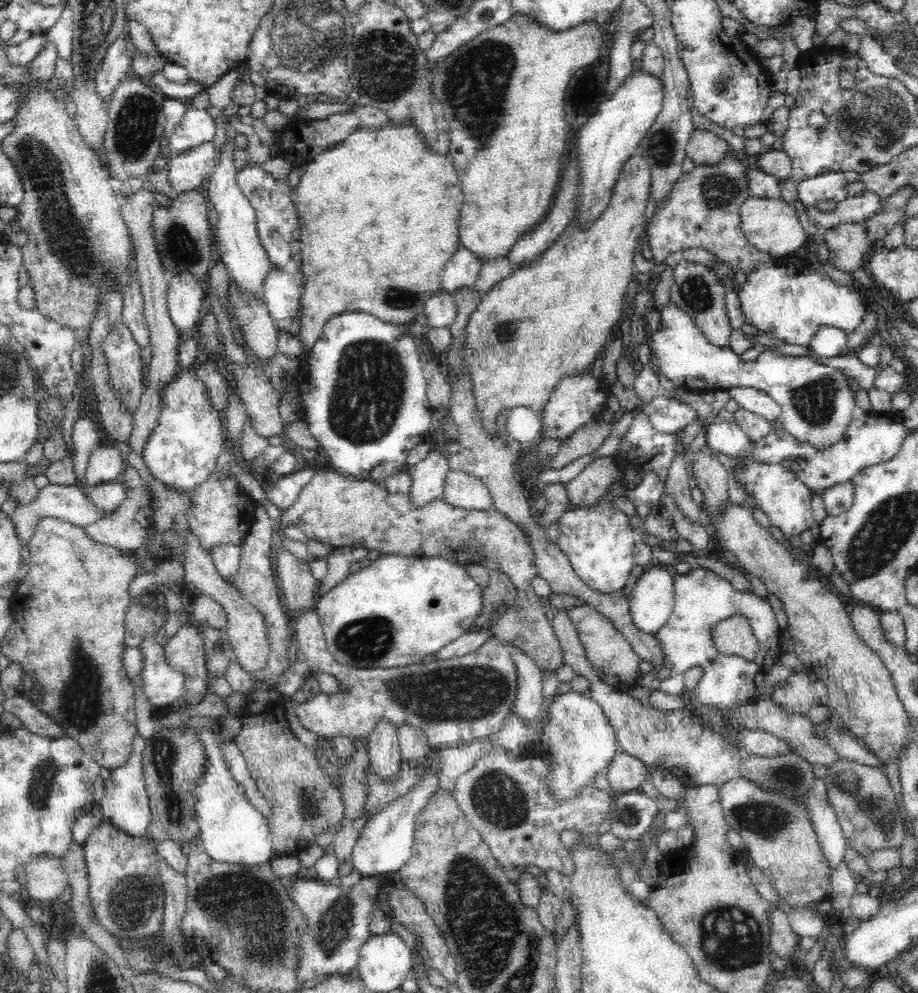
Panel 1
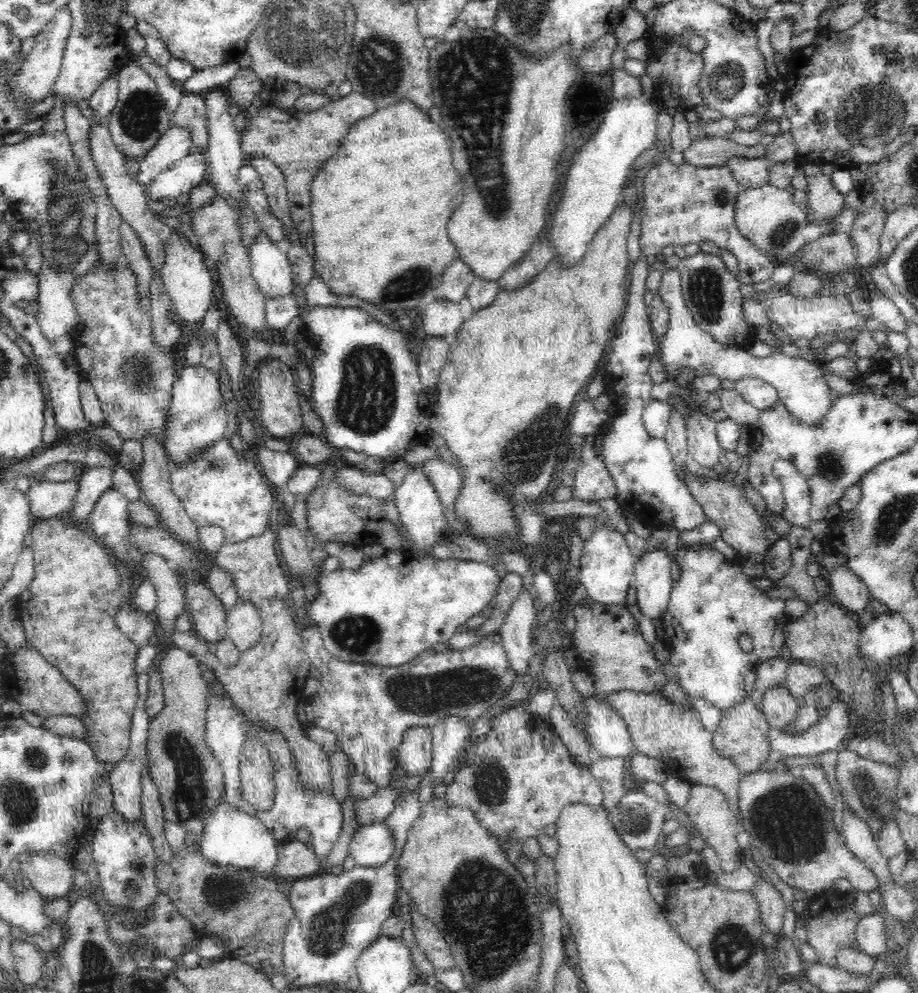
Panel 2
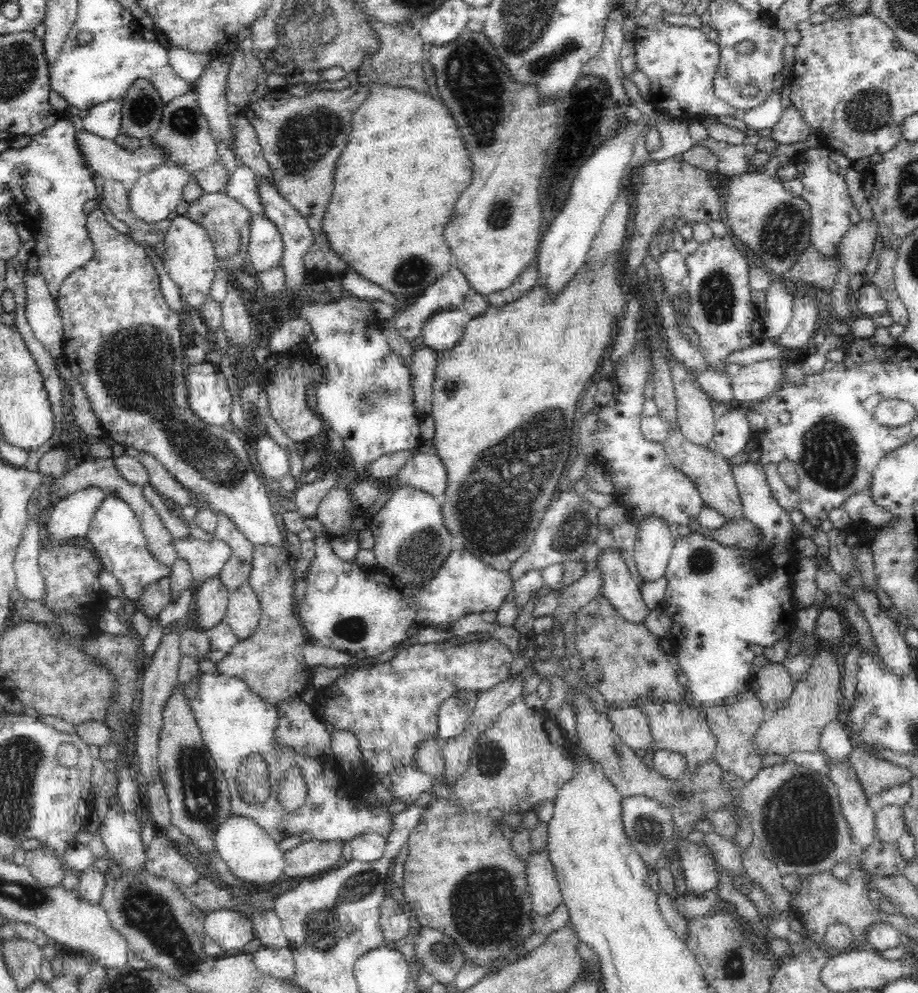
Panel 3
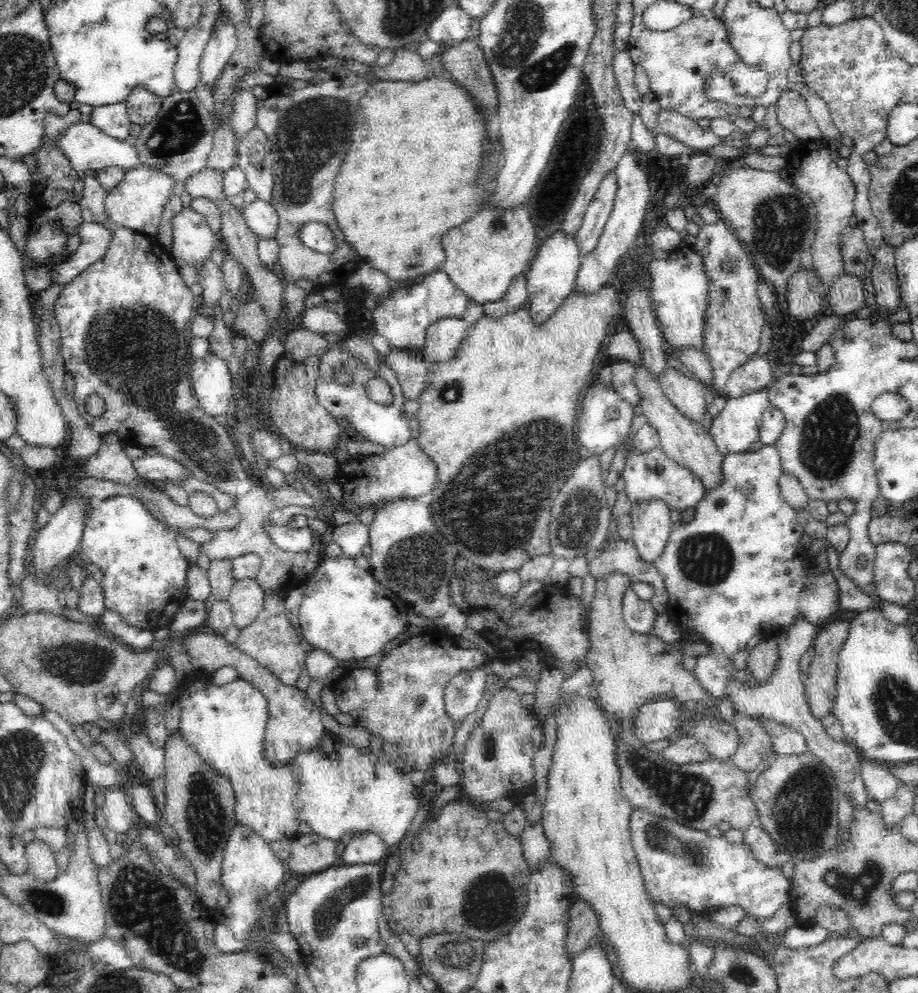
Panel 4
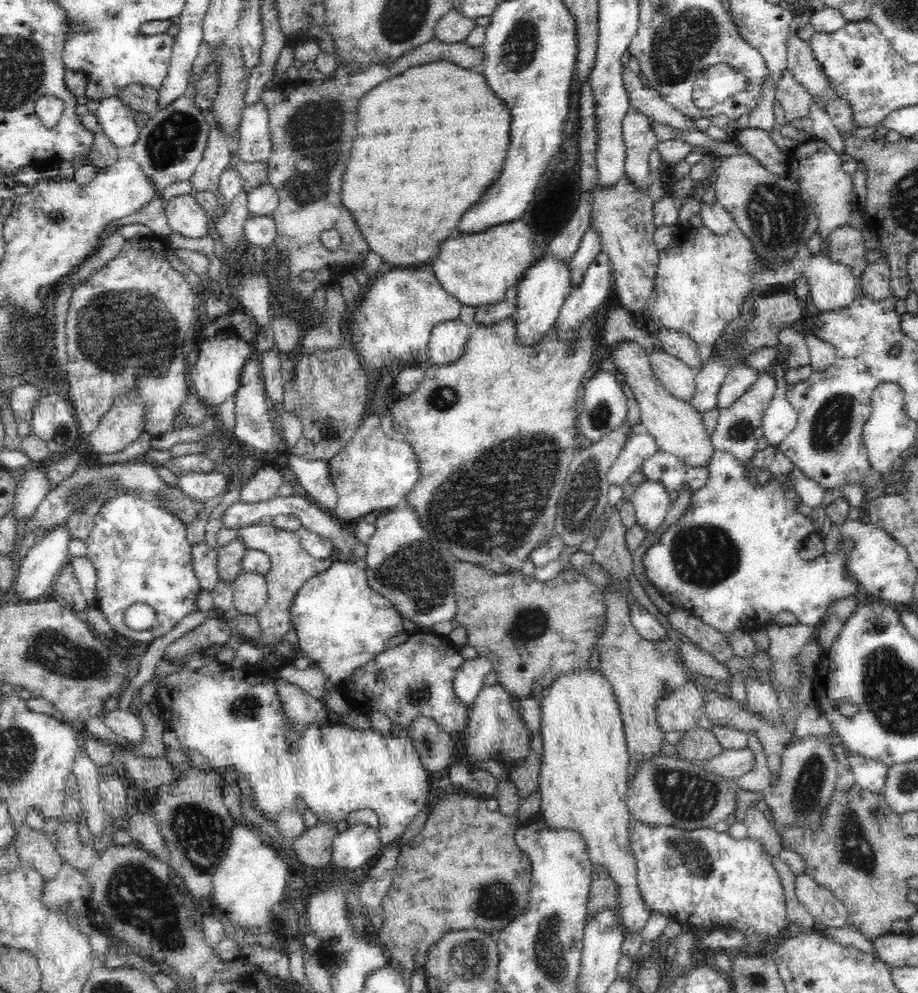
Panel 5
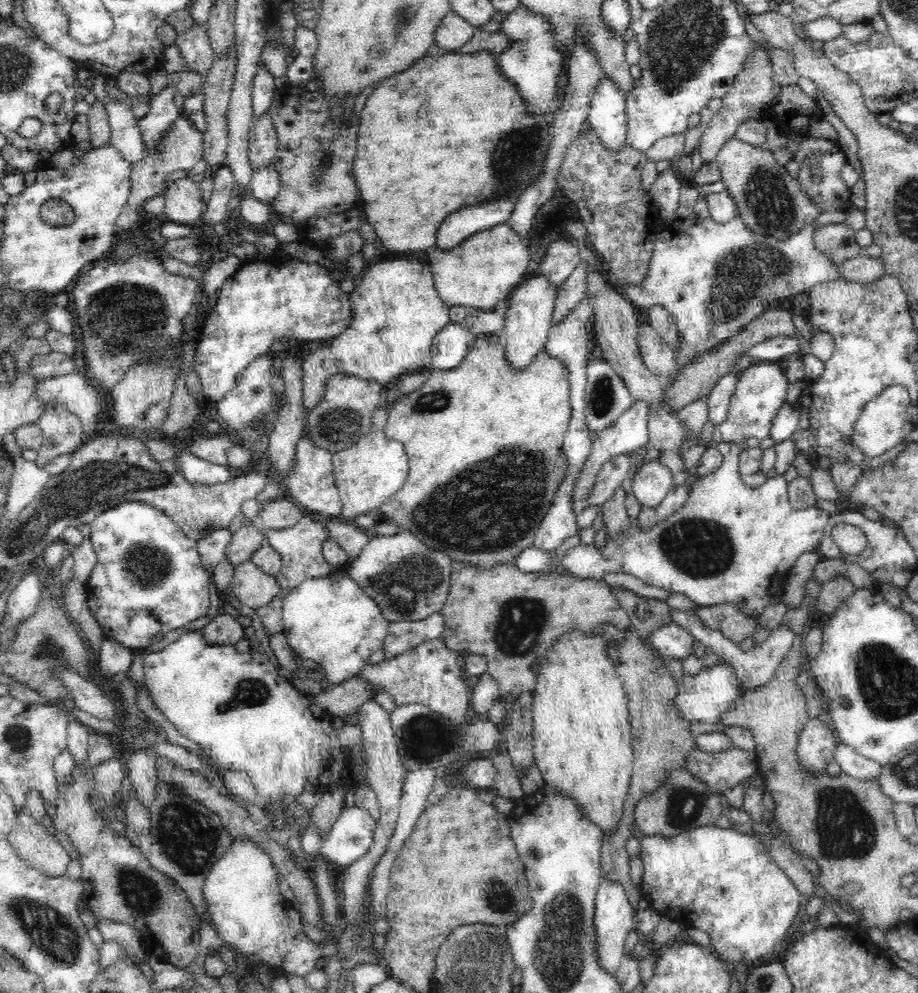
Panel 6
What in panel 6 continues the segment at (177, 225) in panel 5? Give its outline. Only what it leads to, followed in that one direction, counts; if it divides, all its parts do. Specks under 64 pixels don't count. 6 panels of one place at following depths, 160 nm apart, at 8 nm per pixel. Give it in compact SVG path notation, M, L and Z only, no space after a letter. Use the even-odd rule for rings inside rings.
M184 176L178 179L167 189L162 221L197 226L207 206L202 201L199 178Z

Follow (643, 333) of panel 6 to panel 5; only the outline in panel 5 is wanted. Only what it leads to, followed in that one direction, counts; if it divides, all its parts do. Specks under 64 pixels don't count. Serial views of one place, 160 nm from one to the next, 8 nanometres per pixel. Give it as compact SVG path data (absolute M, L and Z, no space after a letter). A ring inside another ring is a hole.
M653 346L648 351L648 358L655 377L672 396L690 404L692 394L696 392L697 369L690 368L687 363L673 357L660 346Z

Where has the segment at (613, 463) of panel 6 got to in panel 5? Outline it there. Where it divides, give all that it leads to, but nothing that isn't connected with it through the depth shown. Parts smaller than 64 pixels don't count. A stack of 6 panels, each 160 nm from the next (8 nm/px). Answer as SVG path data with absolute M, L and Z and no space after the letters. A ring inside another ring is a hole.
M647 432L644 434L632 434L614 460L614 464L608 469L608 484L624 486L627 478L641 468L642 463L648 460L656 452L660 452L654 437Z

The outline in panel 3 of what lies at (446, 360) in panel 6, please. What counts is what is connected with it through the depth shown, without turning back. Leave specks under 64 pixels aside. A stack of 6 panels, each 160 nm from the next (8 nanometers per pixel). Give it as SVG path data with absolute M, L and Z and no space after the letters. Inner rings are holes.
M462 307L441 311L424 324L419 341L441 356L456 346L470 319Z

